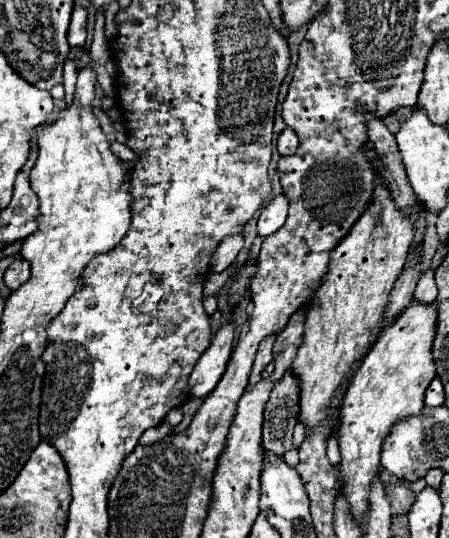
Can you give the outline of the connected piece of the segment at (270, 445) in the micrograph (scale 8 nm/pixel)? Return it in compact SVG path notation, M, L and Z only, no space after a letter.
M291 372L273 388L271 398L265 406L263 422L263 448L273 456L283 458L293 446L293 428L299 412L299 386Z

